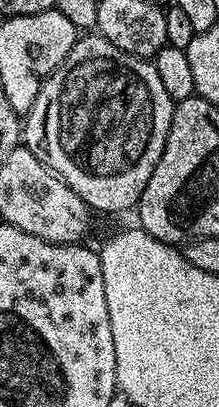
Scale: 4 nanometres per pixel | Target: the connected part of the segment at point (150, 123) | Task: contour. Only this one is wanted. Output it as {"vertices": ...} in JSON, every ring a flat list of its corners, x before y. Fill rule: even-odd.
{"vertices":[[91,32,87,38,79,37,72,52,42,83,42,93,24,116,24,145,66,182,91,211,133,211,164,152,175,105,164,90,153,61,120,52,116,44]]}

